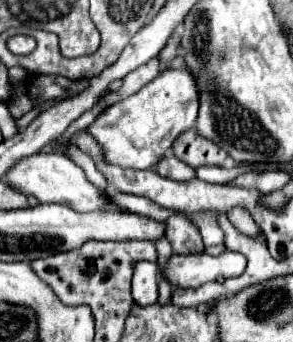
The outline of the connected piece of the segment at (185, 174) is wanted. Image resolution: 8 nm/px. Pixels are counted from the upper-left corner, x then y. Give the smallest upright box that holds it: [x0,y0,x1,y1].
[155,153,197,181]

